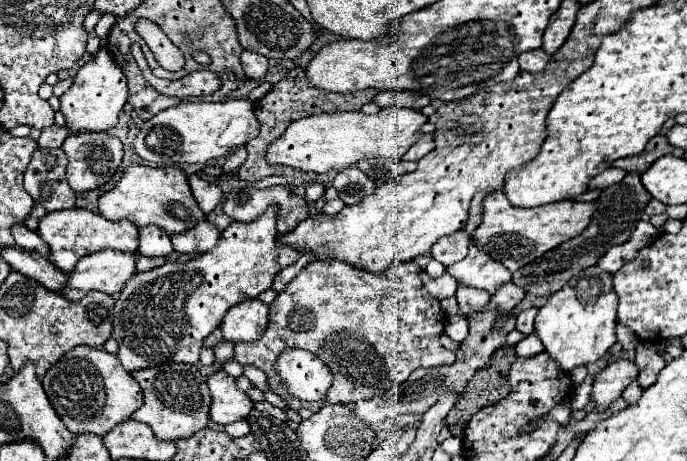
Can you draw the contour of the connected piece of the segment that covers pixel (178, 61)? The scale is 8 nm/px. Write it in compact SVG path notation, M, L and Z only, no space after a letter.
M138 21L136 31L144 37L146 45L152 49L160 67L164 67L168 71L180 71L184 67L184 55L160 29L154 27L154 23Z

